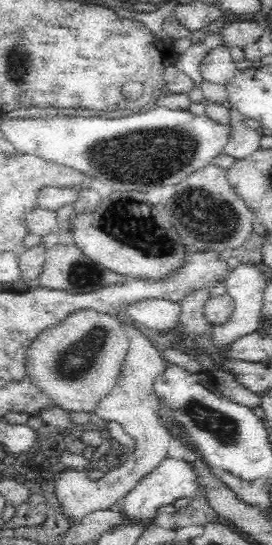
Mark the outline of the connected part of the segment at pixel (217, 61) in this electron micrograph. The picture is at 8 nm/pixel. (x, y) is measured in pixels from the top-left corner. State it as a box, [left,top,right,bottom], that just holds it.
[200,46,237,85]

